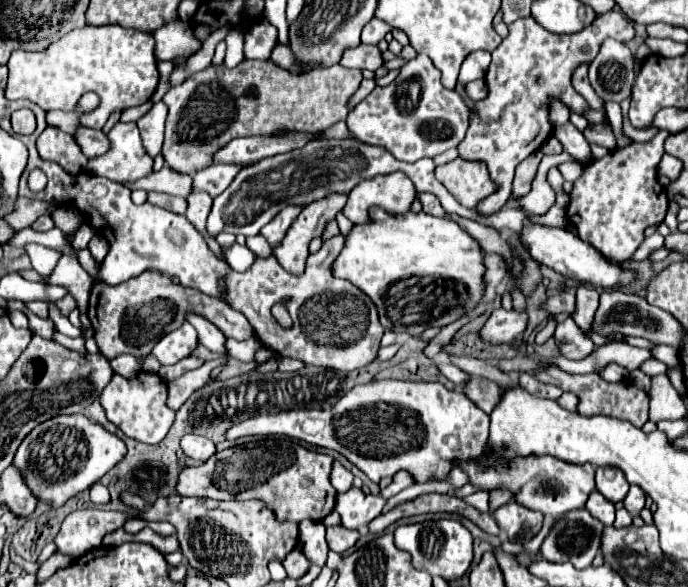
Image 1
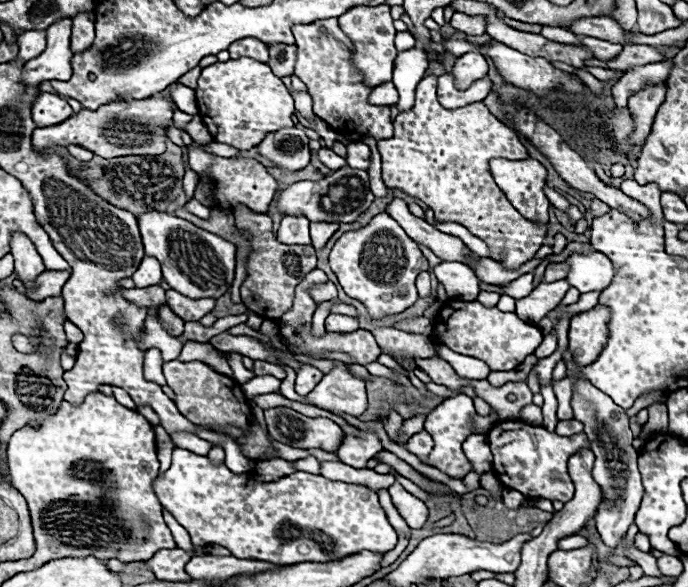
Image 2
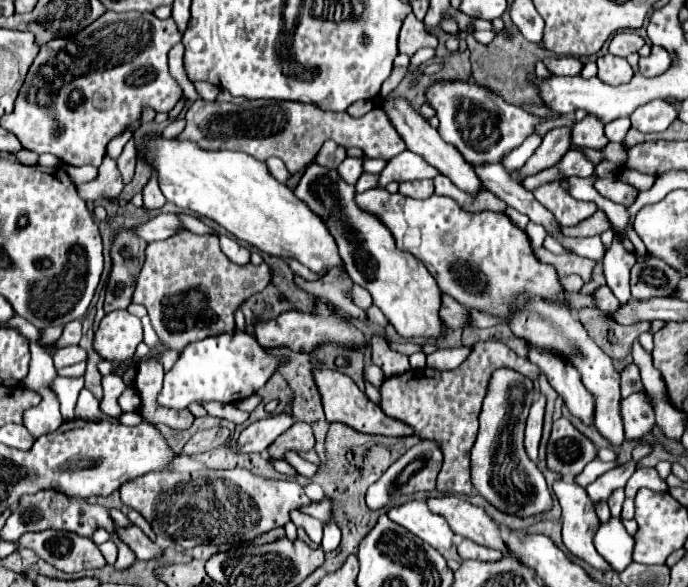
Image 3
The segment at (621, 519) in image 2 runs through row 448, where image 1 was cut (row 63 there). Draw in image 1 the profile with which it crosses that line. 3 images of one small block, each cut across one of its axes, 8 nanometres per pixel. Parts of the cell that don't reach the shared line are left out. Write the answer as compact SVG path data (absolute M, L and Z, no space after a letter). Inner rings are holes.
M606 40L598 56L590 62L590 84L604 102L622 102L630 96L634 84L634 56L630 48L618 40Z

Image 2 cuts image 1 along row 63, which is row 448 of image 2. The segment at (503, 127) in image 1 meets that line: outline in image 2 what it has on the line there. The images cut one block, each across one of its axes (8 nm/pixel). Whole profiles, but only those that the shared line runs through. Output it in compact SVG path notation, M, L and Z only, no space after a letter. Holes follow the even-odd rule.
M522 420L496 422L488 432L488 442L494 454L494 472L506 488L518 490L524 496L542 496L548 500L568 502L574 496L574 484L568 476L566 462L572 452L590 448L590 440L584 432L572 436L558 436L542 426L530 426Z

